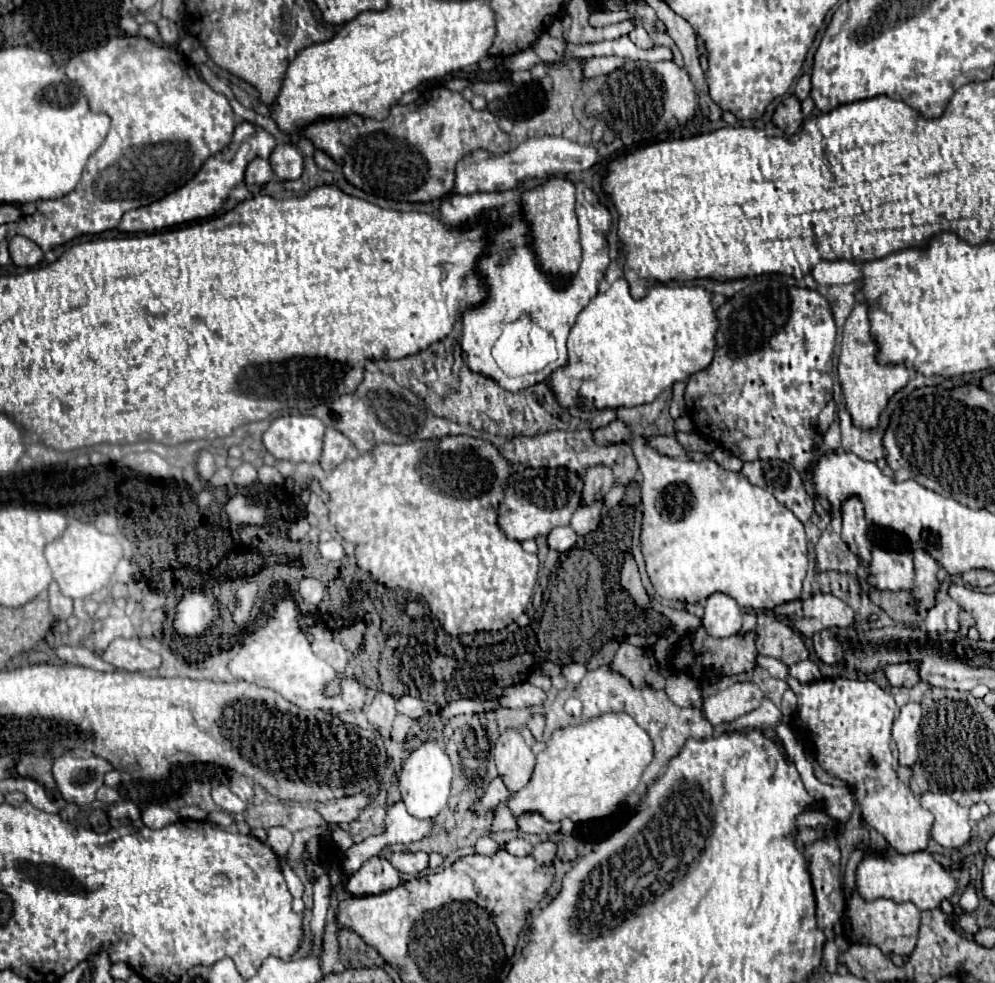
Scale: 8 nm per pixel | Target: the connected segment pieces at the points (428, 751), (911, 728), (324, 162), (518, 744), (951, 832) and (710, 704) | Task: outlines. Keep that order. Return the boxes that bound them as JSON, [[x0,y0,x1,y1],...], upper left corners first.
[[398,740,452,818],[892,702,922,766],[314,150,336,170],[494,728,536,792],[920,792,972,850],[702,682,764,726]]

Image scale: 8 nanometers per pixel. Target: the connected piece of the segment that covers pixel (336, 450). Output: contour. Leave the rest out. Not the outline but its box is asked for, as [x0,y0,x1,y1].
[320,428,352,470]

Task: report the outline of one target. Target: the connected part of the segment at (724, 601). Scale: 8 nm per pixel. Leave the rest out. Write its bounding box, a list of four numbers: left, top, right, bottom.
[702,592,742,638]

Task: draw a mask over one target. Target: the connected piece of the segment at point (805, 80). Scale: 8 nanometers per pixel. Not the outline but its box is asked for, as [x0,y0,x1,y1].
[794,74,810,100]

